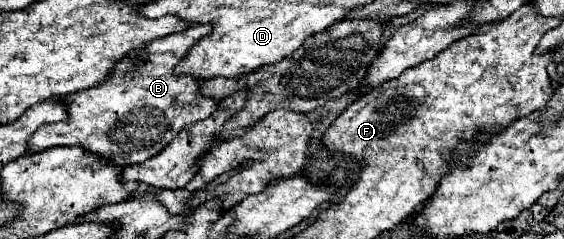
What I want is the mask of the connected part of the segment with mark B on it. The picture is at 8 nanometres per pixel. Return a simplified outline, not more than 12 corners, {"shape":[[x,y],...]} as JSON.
{"shape":[[211,23],[145,47],[107,83],[65,97],[55,145],[135,165],[155,157],[219,101],[175,73]]}

